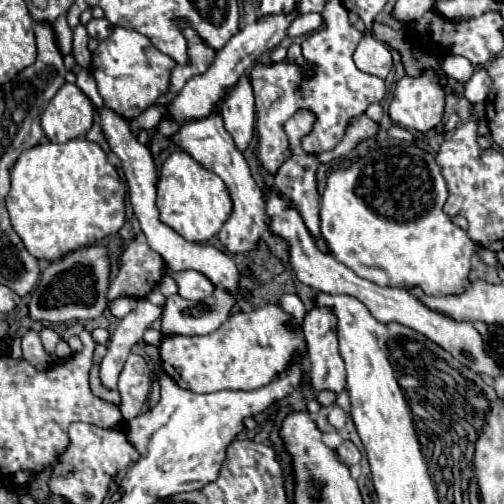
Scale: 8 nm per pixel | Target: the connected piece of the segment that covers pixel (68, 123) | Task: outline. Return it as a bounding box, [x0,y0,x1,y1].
[41,83,95,143]

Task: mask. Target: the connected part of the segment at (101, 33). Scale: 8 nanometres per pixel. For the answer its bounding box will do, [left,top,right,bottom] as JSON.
[87,19,113,39]

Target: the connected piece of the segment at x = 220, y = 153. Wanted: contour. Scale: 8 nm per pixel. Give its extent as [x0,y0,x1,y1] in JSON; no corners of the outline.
[171,105,265,255]

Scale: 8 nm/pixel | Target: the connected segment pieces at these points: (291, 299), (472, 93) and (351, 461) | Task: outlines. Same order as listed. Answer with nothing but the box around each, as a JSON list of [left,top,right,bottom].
[[279,295,307,323],[463,69,491,103],[337,441,361,465]]

